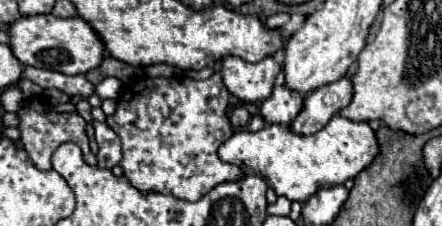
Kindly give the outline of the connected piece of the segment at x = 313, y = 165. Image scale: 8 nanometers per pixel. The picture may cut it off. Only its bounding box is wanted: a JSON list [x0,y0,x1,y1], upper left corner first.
[218,115,380,203]

